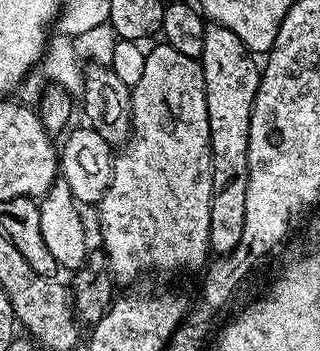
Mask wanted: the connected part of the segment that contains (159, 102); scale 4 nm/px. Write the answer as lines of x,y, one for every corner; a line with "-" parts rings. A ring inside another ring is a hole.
158,42
154,49
146,52
144,75
132,90
130,115
132,135
114,157
110,185
96,208
98,224
102,227
100,244
105,249
110,273
119,285
130,284
141,272
150,272
153,268
162,272
174,272
177,268
201,269
211,255
210,127
201,63
195,57
180,54
180,50
172,50
172,46

